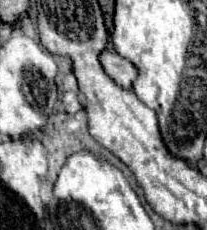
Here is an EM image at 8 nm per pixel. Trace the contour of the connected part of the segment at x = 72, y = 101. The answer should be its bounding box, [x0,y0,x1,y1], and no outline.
[62,91,82,115]

